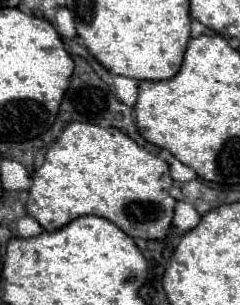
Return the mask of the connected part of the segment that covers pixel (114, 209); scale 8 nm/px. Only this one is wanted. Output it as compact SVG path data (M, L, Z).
M69 123L61 137L45 153L45 163L33 171L33 183L29 187L27 213L37 219L45 231L61 229L81 215L99 215L121 227L131 237L163 239L171 227L175 213L175 199L169 195L171 177L169 165L159 155L139 147L131 137L117 129L103 129L95 123Z

